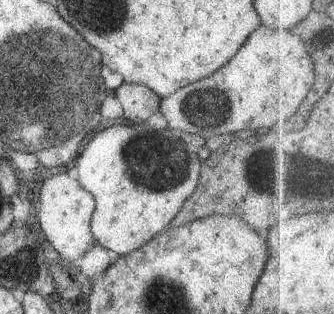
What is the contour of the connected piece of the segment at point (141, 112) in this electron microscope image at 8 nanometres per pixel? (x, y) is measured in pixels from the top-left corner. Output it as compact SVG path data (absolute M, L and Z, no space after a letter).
M124 82L114 93L122 105L124 117L133 124L146 123L148 117L160 113L161 98L147 86Z

